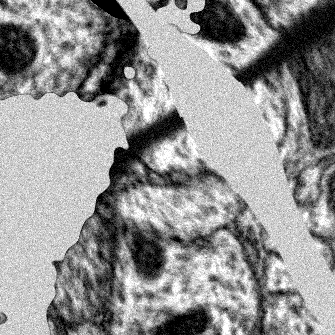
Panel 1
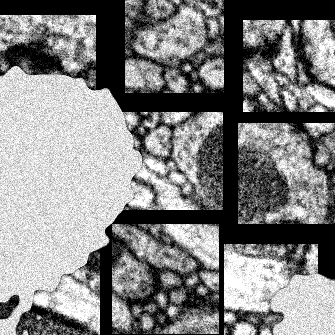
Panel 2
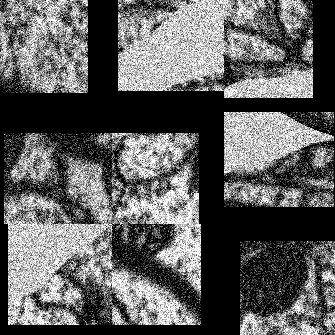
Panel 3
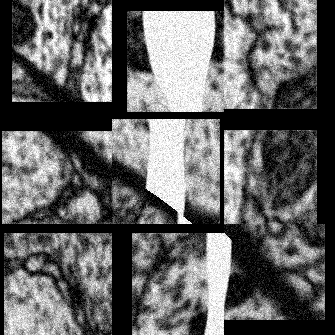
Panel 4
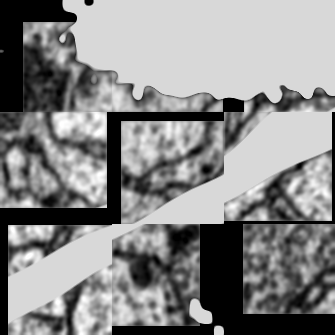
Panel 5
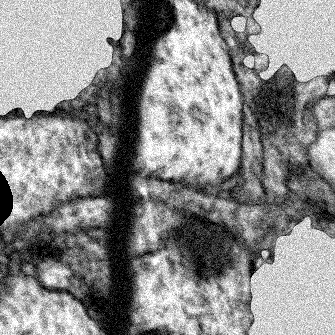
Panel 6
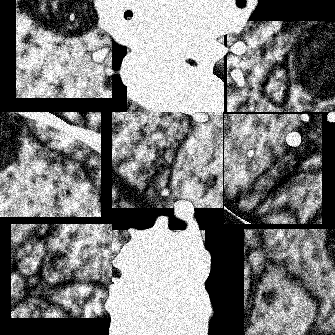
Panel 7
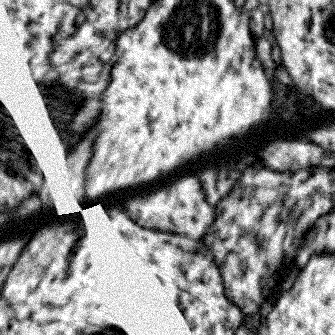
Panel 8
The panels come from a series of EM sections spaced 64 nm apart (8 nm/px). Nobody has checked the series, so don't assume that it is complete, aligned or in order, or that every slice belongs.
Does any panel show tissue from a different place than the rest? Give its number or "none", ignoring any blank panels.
2

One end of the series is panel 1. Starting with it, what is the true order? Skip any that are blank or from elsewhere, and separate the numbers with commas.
1, 5, 4, 8, 6, 3, 7

